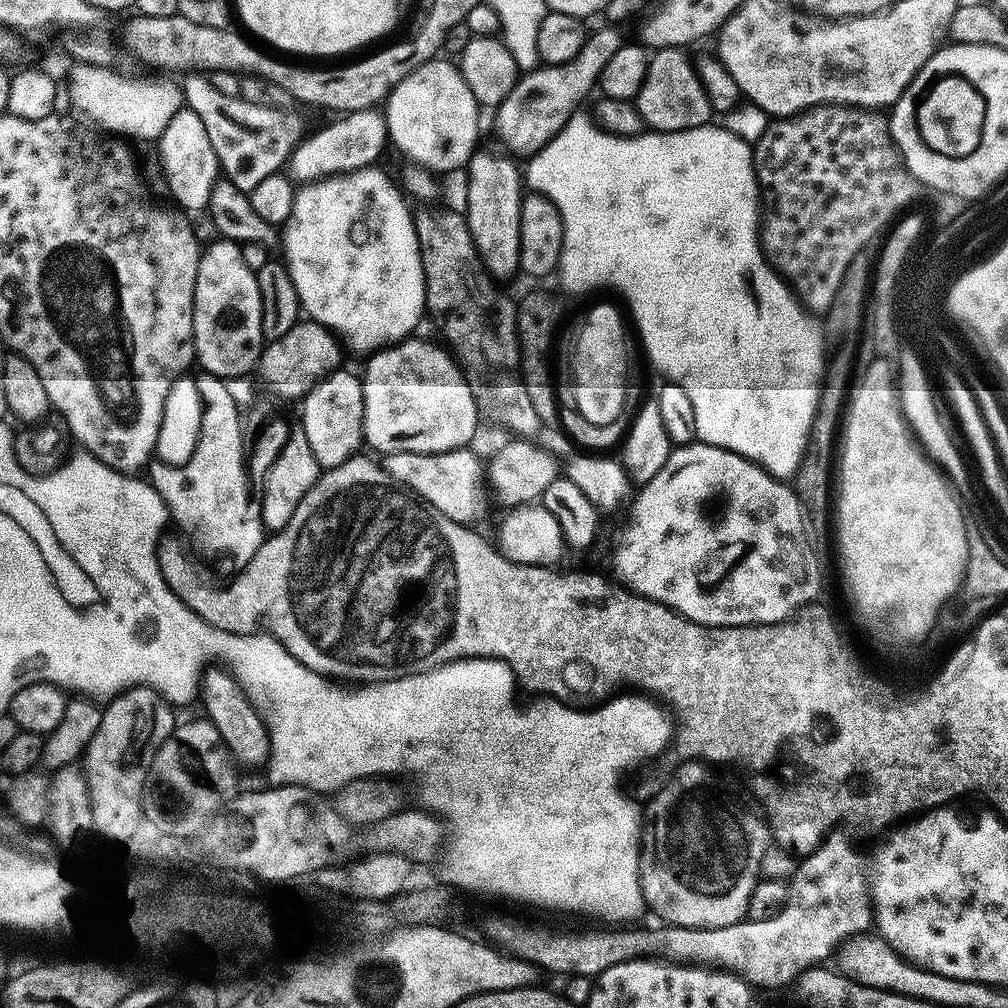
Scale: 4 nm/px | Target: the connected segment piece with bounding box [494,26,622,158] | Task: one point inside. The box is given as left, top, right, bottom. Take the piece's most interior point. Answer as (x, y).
(539, 106)

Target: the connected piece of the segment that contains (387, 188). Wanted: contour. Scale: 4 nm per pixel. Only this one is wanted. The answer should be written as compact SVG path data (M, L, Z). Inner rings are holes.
M355 168L347 174L301 183L292 197L291 215L282 225L283 259L307 319L342 338L345 349L353 348L363 354L371 354L411 337L420 319L426 316L424 267L416 227L412 225L413 213L408 212L391 178L376 168Z

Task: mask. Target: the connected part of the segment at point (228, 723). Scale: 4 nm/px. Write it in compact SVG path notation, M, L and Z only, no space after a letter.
M222 670L207 671L202 678L202 697L207 719L211 720L225 746L237 761L248 768L260 768L272 759L272 743L268 737L268 727L256 712L248 696L238 686L235 679Z

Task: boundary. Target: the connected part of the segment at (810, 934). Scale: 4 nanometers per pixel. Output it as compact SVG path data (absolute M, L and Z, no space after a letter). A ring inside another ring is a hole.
M840 830L829 832L820 847L799 861L795 878L780 910L780 980L786 985L808 968L827 961L824 959L849 936L867 933L874 924L865 869L860 869L859 854Z

